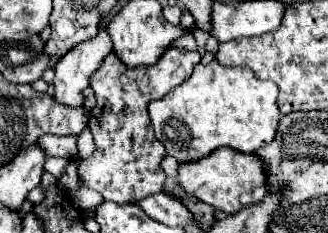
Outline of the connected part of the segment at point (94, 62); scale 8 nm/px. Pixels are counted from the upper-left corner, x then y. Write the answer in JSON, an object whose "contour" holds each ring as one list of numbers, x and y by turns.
{"contour":[[103,28,89,42,69,50,55,68,55,100,67,106,83,106,81,92,111,50,111,38]]}

